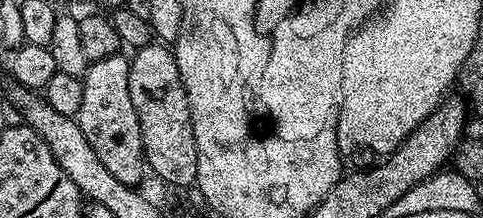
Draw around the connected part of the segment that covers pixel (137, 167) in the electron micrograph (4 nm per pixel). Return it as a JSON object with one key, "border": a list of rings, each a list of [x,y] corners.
{"border":[[[117,52],[104,60],[96,60],[87,65],[82,78],[84,100],[80,104],[76,121],[80,132],[84,132],[88,144],[92,144],[96,156],[100,156],[104,168],[108,168],[108,172],[112,172],[116,180],[137,187],[144,178],[142,125],[132,104],[132,96],[128,92],[130,58],[123,54]]]}

